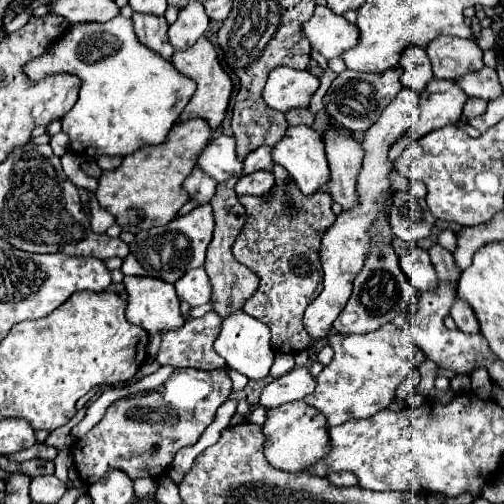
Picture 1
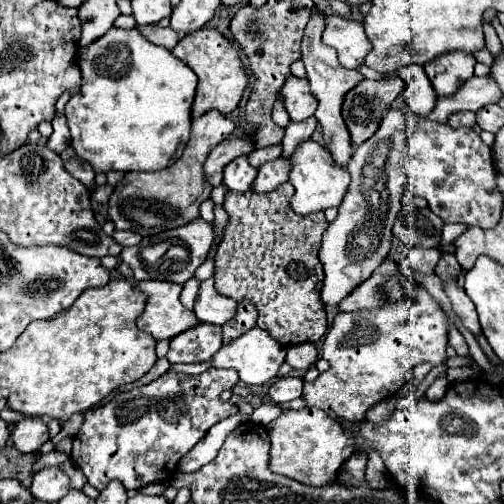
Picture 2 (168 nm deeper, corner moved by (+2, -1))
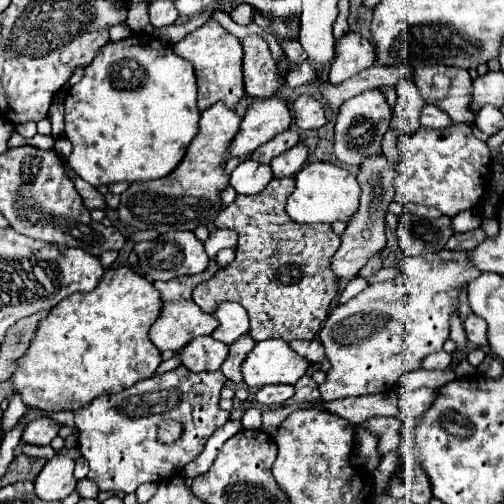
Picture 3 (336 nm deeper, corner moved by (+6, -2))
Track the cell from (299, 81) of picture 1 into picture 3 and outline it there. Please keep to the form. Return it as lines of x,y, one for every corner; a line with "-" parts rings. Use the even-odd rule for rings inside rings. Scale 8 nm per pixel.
302,95
294,101
294,121
302,131
320,129
326,125
324,107
310,95

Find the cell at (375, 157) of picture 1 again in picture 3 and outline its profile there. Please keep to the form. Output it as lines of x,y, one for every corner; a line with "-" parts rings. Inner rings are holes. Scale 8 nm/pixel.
368,157
362,165
360,165
360,175
358,175
358,183
362,187
362,195
360,195
360,209
358,213
352,217
352,221
346,227
346,233
342,235
342,243
340,249
336,251
334,259
332,259
332,269
338,277
350,279
354,277
372,255
376,255
384,245
386,245
386,235
384,235
384,215
388,213
388,205
394,201
394,187
392,181
396,177
396,169
392,167
392,163
384,157

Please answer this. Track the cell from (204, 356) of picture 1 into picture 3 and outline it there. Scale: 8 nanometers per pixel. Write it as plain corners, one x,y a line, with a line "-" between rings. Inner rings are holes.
196,337
178,353
178,357
190,371
218,371
224,357
228,357
228,345
212,337

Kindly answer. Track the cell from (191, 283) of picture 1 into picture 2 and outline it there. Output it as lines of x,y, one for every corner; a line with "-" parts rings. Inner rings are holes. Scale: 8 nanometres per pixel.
208,278
198,288
200,296
194,302
194,314
200,322
224,324
236,314
236,300
220,296
214,288
214,279

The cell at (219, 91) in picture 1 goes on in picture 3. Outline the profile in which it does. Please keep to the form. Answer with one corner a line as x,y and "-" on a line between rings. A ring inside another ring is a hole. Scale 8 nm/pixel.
210,19
200,29
192,31
180,43
176,43
174,53
194,65
196,81
198,81
198,107
200,111
212,107
218,101
224,101
226,107
234,109
236,103
244,95
242,87
242,45
240,41
228,33
216,19

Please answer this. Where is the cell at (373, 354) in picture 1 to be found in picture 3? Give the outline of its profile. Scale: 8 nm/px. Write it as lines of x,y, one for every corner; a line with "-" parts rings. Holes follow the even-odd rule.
448,249
406,257
398,269
398,277
368,285
352,301
336,305
326,319
318,335
332,367
320,385
322,401
386,393
404,373
420,369
426,355
442,351
450,333
450,317
458,309
462,285
480,275
478,269
468,265
468,251

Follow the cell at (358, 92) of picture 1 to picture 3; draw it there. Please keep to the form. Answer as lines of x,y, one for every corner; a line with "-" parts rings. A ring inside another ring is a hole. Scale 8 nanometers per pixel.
378,89
364,91
360,95
348,99
340,107
338,121
336,121
336,127
334,127
334,131
336,131
336,135
334,135
336,157
346,165
360,167
366,157
380,155
382,153
382,139
384,139
384,133
390,125
390,119
392,119
392,111
386,103
386,97

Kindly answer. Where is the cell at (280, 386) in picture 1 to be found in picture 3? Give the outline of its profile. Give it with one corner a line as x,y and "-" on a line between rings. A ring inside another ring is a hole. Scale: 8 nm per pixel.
264,385
256,393
256,401
262,405
282,405
286,399
294,395
292,385

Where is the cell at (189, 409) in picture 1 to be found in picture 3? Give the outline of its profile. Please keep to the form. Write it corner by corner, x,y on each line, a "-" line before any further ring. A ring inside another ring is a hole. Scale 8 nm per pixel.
178,367
138,381
132,389
104,393
104,397
96,397
92,405
78,409
74,413
78,449
90,463
86,477
94,481
100,491
120,489
124,493
134,493
142,483
160,483
182,473
184,465
202,453
210,435
230,419
230,413
218,405
224,383
226,377
222,371
192,373
186,367
-
164,419
174,419
184,425
184,435
172,445
156,439
156,429

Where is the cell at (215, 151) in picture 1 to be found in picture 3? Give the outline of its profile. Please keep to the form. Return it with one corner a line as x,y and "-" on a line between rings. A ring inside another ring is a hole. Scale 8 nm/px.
250,159
240,163
232,171
230,185
240,195
254,195
254,193
260,193
272,179
274,179
274,173
270,165
262,165

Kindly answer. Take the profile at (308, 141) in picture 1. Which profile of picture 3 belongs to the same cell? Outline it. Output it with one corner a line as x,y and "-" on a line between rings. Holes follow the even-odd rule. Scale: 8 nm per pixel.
308,163
294,179
296,191
290,195
286,211
296,223
348,223
360,205
360,183
350,171
332,163

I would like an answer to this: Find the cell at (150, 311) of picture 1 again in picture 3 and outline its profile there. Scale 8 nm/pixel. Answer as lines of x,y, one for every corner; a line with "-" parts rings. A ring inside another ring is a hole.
216,257
210,259
210,265
207,269
194,277
176,277
172,281
154,281
154,287
160,291
164,307
162,307
162,315
156,319
156,323
150,329
150,341
160,349
160,351
180,351
184,349
184,345
188,345
188,341
192,341
192,337
200,337
200,335
212,335
218,321
208,315
202,313
198,309
198,305
192,301
192,289
198,283
208,281
212,275
219,270

